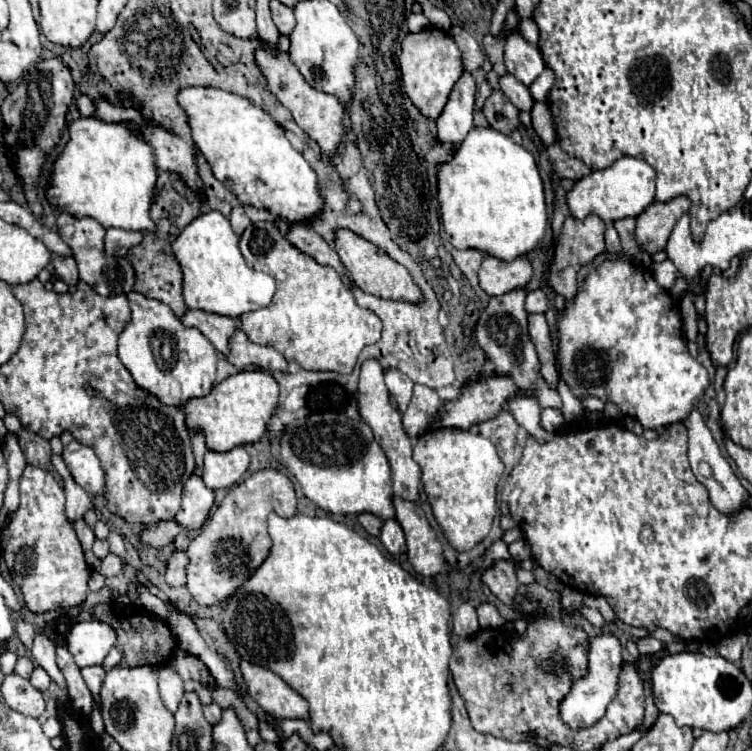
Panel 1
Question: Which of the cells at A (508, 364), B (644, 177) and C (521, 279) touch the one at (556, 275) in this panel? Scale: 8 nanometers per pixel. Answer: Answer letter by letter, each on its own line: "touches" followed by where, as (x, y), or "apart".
A: apart
B: touches (588, 215)
C: apart

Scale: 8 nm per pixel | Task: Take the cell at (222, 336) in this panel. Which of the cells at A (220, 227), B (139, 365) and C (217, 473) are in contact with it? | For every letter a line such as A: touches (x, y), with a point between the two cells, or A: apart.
A: touches (214, 313)
B: touches (200, 333)
C: apart

